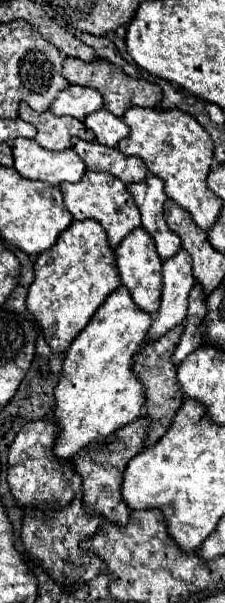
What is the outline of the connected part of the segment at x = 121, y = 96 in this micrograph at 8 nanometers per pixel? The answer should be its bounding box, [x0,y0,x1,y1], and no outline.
[63,58,163,116]

